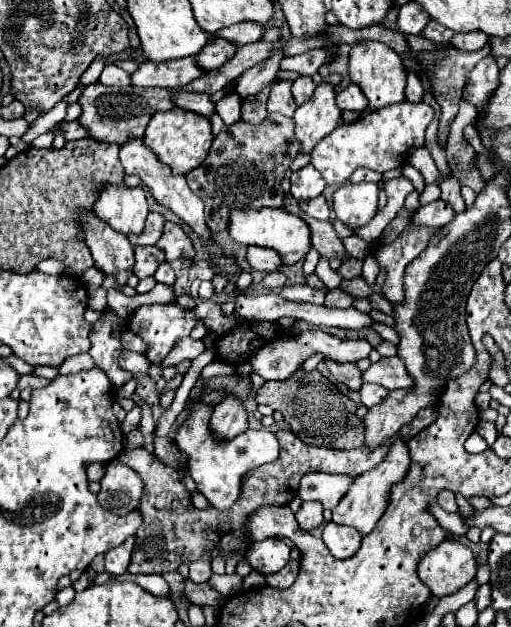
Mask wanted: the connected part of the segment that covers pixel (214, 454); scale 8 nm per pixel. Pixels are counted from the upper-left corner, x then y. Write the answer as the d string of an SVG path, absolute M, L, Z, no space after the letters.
M195 402L189 420L177 430L173 441L180 450L189 454L189 472L197 482L199 492L209 500L209 504L217 510L227 510L239 496L241 482L245 474L253 468L259 468L267 462L277 460L279 442L269 430L247 430L229 442L217 442L209 438L209 421L212 406Z

